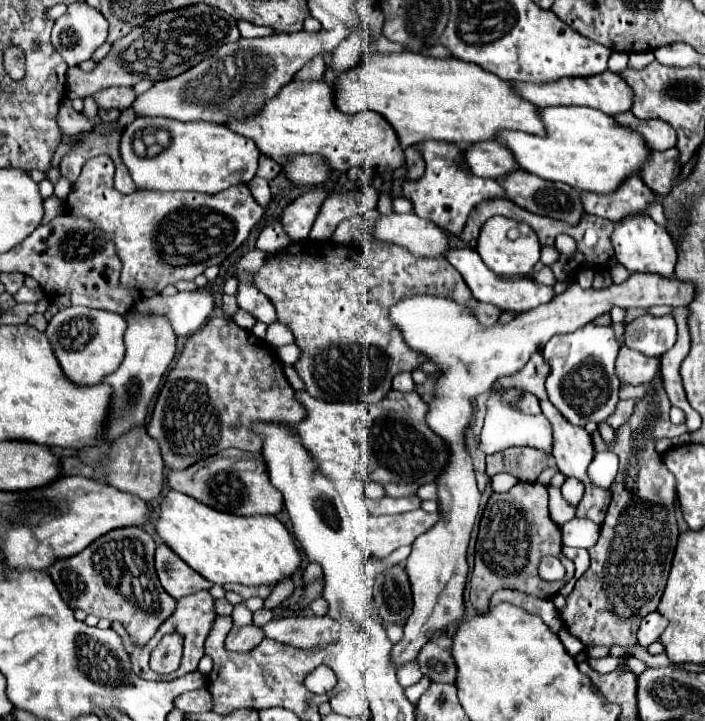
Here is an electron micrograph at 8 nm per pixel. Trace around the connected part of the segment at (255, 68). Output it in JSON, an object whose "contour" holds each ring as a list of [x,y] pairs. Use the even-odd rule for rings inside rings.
{"contour":[[[336,25],[330,31],[298,31],[276,33],[258,39],[240,39],[230,45],[222,45],[216,55],[194,65],[190,71],[154,83],[154,87],[136,97],[130,109],[138,117],[170,117],[176,121],[214,121],[224,123],[230,117],[246,117],[256,113],[262,101],[270,99],[282,85],[288,85],[298,69],[302,69],[312,57],[330,57],[334,49],[352,33],[346,25]]]}

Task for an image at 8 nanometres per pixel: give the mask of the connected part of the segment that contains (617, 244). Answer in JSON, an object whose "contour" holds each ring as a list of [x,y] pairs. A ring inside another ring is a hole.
{"contour":[[[634,213],[614,223],[612,231],[612,245],[616,251],[616,259],[630,271],[648,271],[648,273],[660,273],[660,275],[672,275],[676,265],[676,245],[666,233],[666,227],[658,225],[654,219],[650,219],[646,213]]]}

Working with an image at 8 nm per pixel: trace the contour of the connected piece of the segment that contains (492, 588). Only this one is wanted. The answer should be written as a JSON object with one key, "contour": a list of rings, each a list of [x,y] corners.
{"contour":[[[520,481],[508,493],[492,493],[480,519],[480,531],[478,531],[478,541],[476,541],[476,565],[470,577],[470,603],[474,605],[474,609],[478,613],[486,613],[490,605],[490,597],[498,589],[516,589],[516,591],[524,591],[540,599],[550,599],[556,591],[560,591],[560,587],[554,589],[554,583],[544,581],[538,575],[538,565],[544,555],[558,557],[560,547],[562,547],[560,529],[548,515],[548,487],[546,485]]]}

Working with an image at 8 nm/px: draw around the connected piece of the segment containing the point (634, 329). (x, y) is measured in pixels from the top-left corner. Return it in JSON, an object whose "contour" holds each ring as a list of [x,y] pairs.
{"contour":[[[642,315],[626,323],[624,343],[630,349],[636,349],[650,357],[660,357],[664,351],[672,349],[676,339],[678,339],[678,331],[672,315],[664,315],[664,317]]]}

